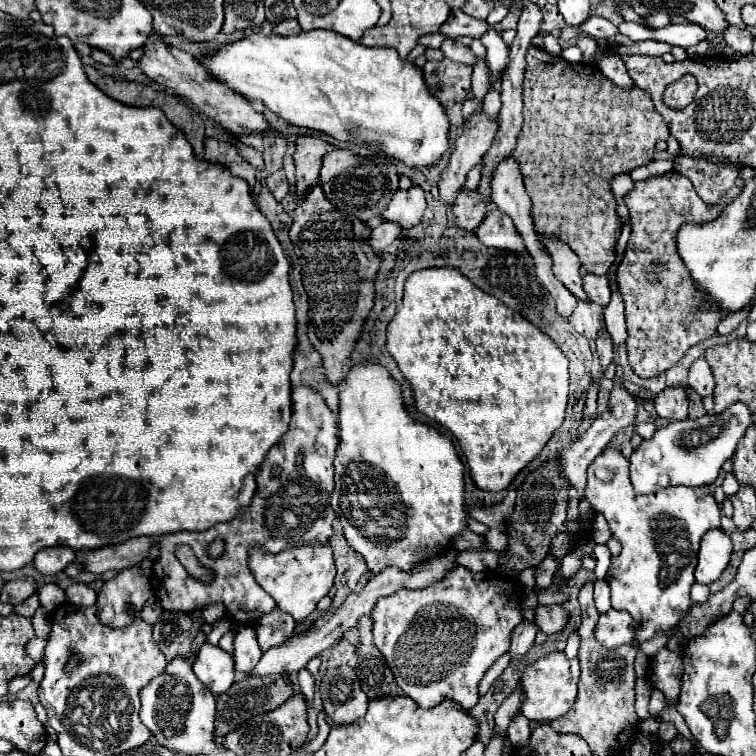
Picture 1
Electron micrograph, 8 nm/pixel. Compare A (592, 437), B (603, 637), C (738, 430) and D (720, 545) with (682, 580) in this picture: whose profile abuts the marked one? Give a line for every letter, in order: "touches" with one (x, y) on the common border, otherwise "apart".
A: touches (588, 467)
B: touches (630, 616)
C: touches (657, 490)
D: touches (698, 549)

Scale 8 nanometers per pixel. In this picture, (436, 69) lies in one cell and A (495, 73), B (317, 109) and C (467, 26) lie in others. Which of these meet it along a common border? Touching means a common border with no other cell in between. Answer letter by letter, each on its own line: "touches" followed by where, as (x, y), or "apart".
A: apart
B: touches (429, 92)
C: apart

